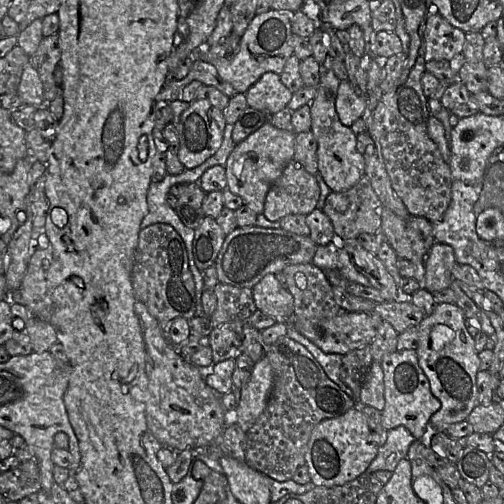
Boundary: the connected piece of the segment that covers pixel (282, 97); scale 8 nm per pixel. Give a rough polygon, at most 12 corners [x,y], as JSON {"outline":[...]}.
{"outline":[[274,72],[245,93],[249,107],[273,115],[293,93]]}

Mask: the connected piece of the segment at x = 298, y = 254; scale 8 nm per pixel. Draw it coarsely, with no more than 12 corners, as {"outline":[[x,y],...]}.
{"outline":[[236,227],[214,265],[219,282],[252,289],[317,245],[281,228]]}

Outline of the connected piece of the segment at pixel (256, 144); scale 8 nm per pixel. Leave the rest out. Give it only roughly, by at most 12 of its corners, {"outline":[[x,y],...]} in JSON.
{"outline":[[266,122],[236,144],[227,188],[257,215],[294,159],[295,133]]}

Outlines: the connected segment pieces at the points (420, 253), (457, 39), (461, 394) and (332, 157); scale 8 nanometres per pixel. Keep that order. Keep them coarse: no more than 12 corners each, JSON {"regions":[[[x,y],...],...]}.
{"regions":[[[383,206],[381,232],[398,258],[424,262],[433,223]],[[433,11],[425,60],[457,61],[466,33]],[[456,304],[420,322],[418,363],[436,432],[479,404],[475,338]],[[323,66],[310,104],[318,171],[333,192],[365,175],[357,135],[336,111],[340,81]]]}

